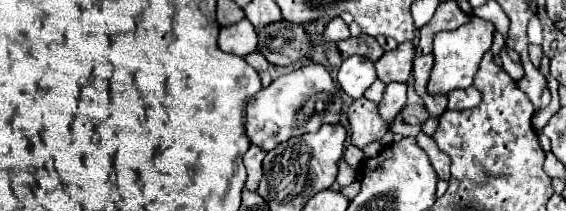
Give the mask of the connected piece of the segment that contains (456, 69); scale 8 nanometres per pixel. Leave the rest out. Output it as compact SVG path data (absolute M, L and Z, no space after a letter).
M478 16L472 18L470 24L460 26L458 30L452 32L438 32L438 36L434 36L434 68L432 68L432 76L428 82L428 92L432 96L448 96L450 92L458 90L458 88L470 88L474 82L474 76L480 68L480 60L482 56L490 50L492 46L492 38L494 38L494 24L488 20L482 20Z

